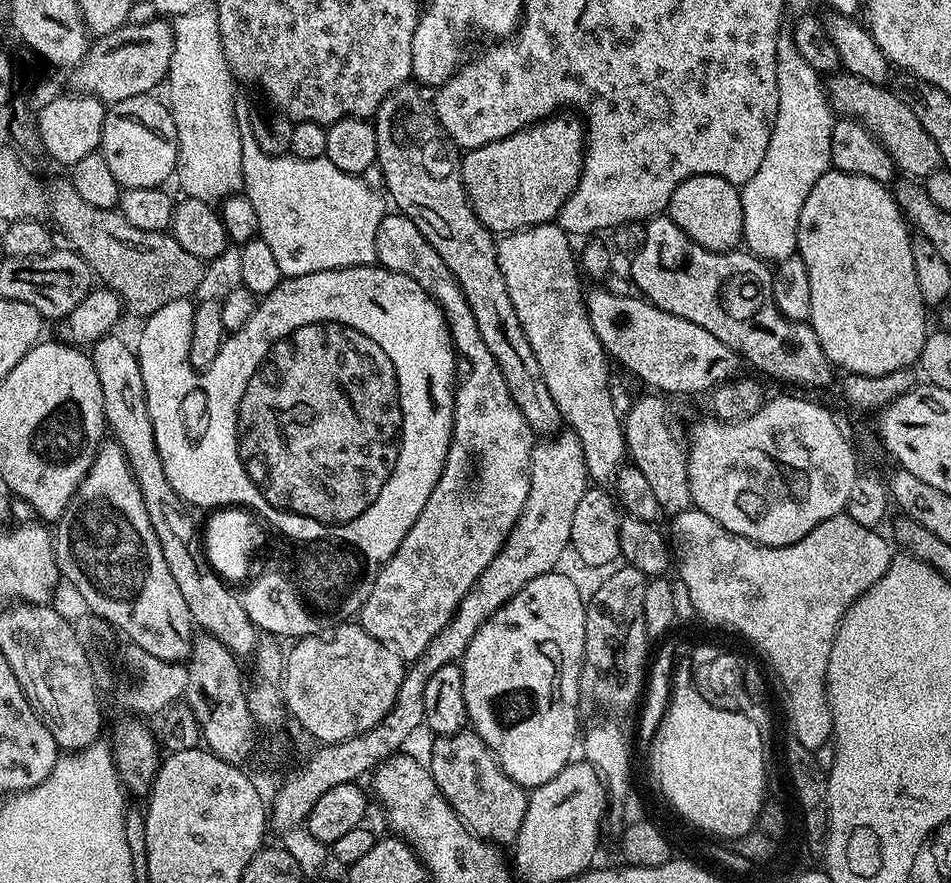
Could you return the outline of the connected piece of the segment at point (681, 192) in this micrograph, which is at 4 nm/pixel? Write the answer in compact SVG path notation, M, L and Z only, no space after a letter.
M695 176L682 182L682 186L678 186L670 198L666 215L683 235L685 232L689 236L687 239L691 243L701 244L711 252L733 251L744 234L740 188L726 182L726 178Z

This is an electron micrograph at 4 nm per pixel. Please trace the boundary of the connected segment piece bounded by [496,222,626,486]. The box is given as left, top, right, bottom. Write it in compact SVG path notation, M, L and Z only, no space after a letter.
M556 222L509 232L501 235L496 242L498 270L502 270L506 290L510 290L510 302L514 302L518 322L522 322L522 330L526 330L526 338L534 349L534 358L538 358L542 378L546 378L546 387L550 389L550 398L554 398L554 406L558 406L563 423L575 434L578 442L582 442L589 481L596 486L608 486L626 464L624 426L621 413L616 413L616 400L612 397L612 384L608 381L610 357L602 342L598 342L594 326L590 326L586 296L583 291L580 293L578 260L574 252L572 256L571 243L573 241L568 233L562 231Z

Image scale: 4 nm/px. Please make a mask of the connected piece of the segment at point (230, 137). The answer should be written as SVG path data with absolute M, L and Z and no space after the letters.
M199 9L188 14L177 15L172 22L174 30L174 48L168 66L168 78L166 81L166 89L168 88L168 97L166 103L169 112L174 118L175 129L178 132L178 158L176 159L176 171L174 173L176 182L179 182L182 193L189 199L198 201L206 201L211 204L222 202L226 197L235 195L243 189L244 175L242 174L242 144L241 144L241 123L236 120L236 108L234 106L234 78L226 76L224 72L224 64L220 60L220 48L218 48L218 36L216 36L216 24L214 20L208 20L208 12L205 9Z

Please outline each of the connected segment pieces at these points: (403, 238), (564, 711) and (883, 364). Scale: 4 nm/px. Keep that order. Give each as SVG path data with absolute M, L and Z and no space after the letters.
M389 211L378 225L376 260L379 267L389 268L391 272L397 272L398 274L406 274L406 278L414 278L414 282L418 282L418 286L422 286L422 290L426 290L426 294L431 296L436 301L437 306L444 312L448 329L452 335L452 347L456 349L463 359L465 356L472 363L472 369L469 370L468 377L465 380L463 377L462 383L456 390L456 405L452 411L452 441L448 447L444 469L438 478L438 486L434 486L434 494L430 494L426 506L422 506L422 514L418 514L414 526L410 526L410 534L406 534L406 538L402 538L402 546L398 546L398 550L394 550L391 558L384 561L380 572L376 576L373 588L358 613L358 622L364 627L366 634L378 638L378 642L389 644L400 655L401 660L411 662L417 660L424 653L426 646L430 646L430 640L438 634L438 630L442 630L442 626L446 626L450 622L458 602L462 602L462 598L468 593L470 586L474 586L478 574L482 574L482 570L486 570L486 566L490 566L494 554L498 554L498 550L511 534L512 527L518 522L522 510L526 506L526 498L530 494L530 466L532 465L534 433L530 430L526 418L522 418L522 410L518 410L514 398L510 398L510 390L506 390L506 378L502 378L502 370L498 370L498 362L494 362L494 354L490 354L490 349L486 347L486 342L482 342L482 334L478 334L478 322L474 322L474 314L454 278L454 274L450 274L446 262L442 262L442 258L438 258L438 250L434 250L434 246L430 246L430 242L426 242L422 230L418 230L418 226L414 226L414 222L410 222L410 218L406 218L401 212Z
M557 570L547 572L534 582L526 582L510 602L506 602L496 611L495 614L487 620L486 623L474 634L474 642L466 646L466 654L462 661L464 670L464 697L466 698L466 710L468 711L468 724L471 731L486 742L486 746L496 756L497 762L502 766L502 770L514 782L518 782L525 790L533 790L543 783L550 782L559 771L573 759L572 751L578 748L578 732L576 736L576 727L580 724L580 704L582 697L580 695L580 670L584 666L584 639L586 638L586 607L585 597L580 597L580 588L568 576L563 576L563 571Z
M830 170L814 182L814 190L806 198L806 206L802 206L802 215L798 218L798 242L796 251L806 262L806 274L810 276L810 314L808 320L812 325L814 334L818 334L818 342L822 342L822 350L826 358L837 369L845 368L848 374L866 374L867 376L881 376L890 374L894 370L912 368L922 354L922 346L930 334L928 328L928 312L921 292L918 290L918 277L914 274L914 254L912 242L914 236L910 231L910 225L904 219L904 213L896 205L895 195L885 185L874 182L874 178L862 178L858 174L846 174Z

